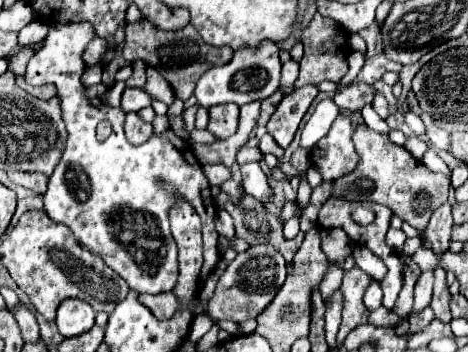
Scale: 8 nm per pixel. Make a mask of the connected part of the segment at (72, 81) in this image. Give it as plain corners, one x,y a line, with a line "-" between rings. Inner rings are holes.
78,21
78,23
54,23
50,25
46,43
40,51
36,51
26,67
26,83
28,85
46,85
54,83
58,87
58,97
62,105
62,119
68,129
68,141
64,155
50,175
48,191
44,193
44,207
46,215
52,217
56,223
64,223
72,229
74,237
82,247
86,247
90,253
98,255
108,267
112,267
130,287
142,293
164,293
172,291
176,277
178,277
178,245
174,243
174,237
170,233
168,225
168,207
172,205
172,199
168,199
168,191
156,185
156,177
170,177
170,189
174,193
180,193
186,197
194,209
198,211
202,219
203,238
203,265
200,279
205,279
218,265
220,253
218,253
218,233
214,229
216,219
216,203
210,195
210,183
202,171
202,165
192,155
192,149
188,143
182,143
170,129
166,129
162,135
152,135
142,145
130,145
124,135
124,111
120,107
108,107
102,99
88,99
84,95
84,85
81,76
86,69
84,63
84,49
86,45
96,37
96,31
92,23
-
98,121
110,121
114,127
114,135
106,141
96,139
96,125

